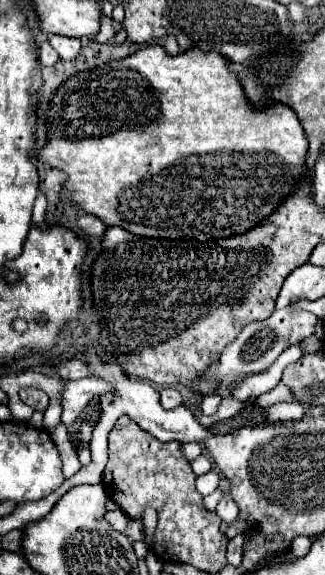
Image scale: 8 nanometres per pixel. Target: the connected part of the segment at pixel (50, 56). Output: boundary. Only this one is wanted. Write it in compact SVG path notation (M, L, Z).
M45 41L45 43L39 45L39 61L41 61L41 65L45 65L45 67L53 67L53 65L59 63L61 59L59 59L59 53L55 53L53 47Z

